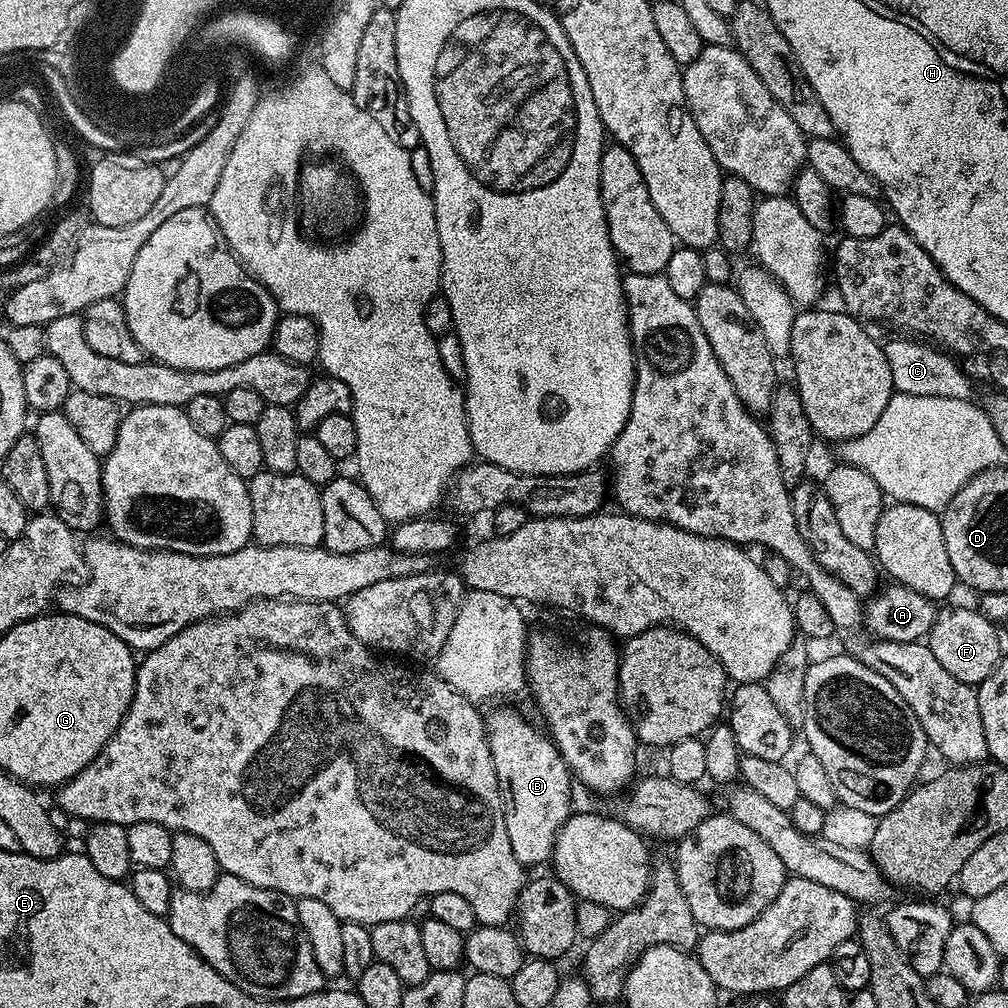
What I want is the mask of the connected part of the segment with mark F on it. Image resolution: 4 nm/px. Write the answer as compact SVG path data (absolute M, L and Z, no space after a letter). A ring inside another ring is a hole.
M956 604L953 608L941 607L936 614L936 621L926 637L928 649L942 662L942 670L950 670L958 682L979 686L1000 661L1000 636L996 633L997 625L988 620L975 607L963 608Z

